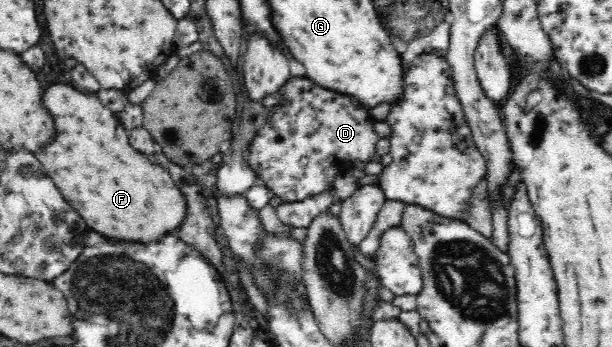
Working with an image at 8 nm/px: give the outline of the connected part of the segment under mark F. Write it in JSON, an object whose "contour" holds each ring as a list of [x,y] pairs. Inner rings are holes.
{"contour":[[[57,83],[45,89],[43,103],[55,119],[57,139],[39,153],[39,161],[43,163],[55,185],[61,187],[71,207],[79,211],[79,215],[93,231],[99,231],[101,235],[107,235],[111,239],[151,243],[151,239],[163,239],[167,231],[173,231],[183,223],[188,210],[183,192],[175,186],[165,168],[157,163],[151,163],[143,153],[135,151],[129,145],[128,131],[123,129],[115,113],[101,105],[98,97],[83,95],[73,87]]]}

